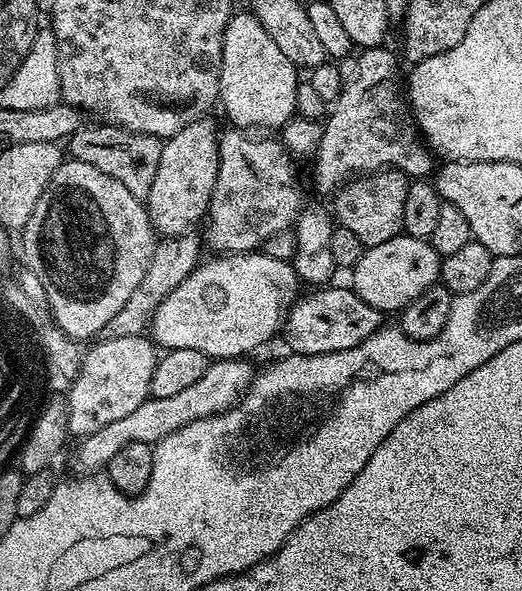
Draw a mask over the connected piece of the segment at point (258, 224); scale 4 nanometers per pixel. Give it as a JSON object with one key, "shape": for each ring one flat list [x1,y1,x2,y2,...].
{"shape":[[230,126,218,137,218,173,216,186,212,190,208,221,210,225,204,233,205,247,211,248,211,253,225,254,228,252,257,252,272,234,287,231,298,218,298,213,304,207,302,201,302,184,298,181,298,172,294,169,295,157,286,151,281,139,270,134,253,136,253,131,242,126]]}

